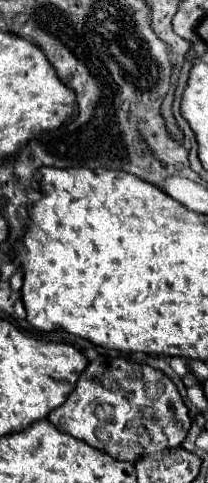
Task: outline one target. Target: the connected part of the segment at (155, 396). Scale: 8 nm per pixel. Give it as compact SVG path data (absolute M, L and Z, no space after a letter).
M105 355L85 367L73 393L47 419L59 431L129 463L135 463L145 453L153 455L179 447L191 427L189 411L167 375L149 365Z

